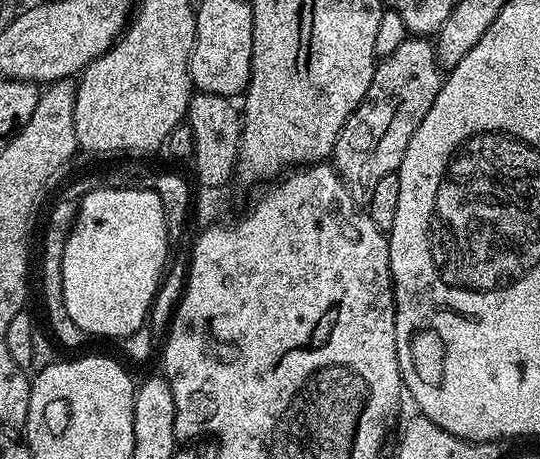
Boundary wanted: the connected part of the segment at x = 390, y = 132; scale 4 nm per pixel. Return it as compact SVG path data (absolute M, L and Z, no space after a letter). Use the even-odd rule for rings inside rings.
M425 36L405 38L391 56L374 65L371 88L367 88L367 96L363 96L359 108L343 124L331 155L337 175L358 206L368 207L375 184L383 176L396 174L403 152L407 152L407 144L415 136L415 128L423 124L423 116L427 116L431 104L435 104L435 96L439 96L442 81L443 70L434 43Z

